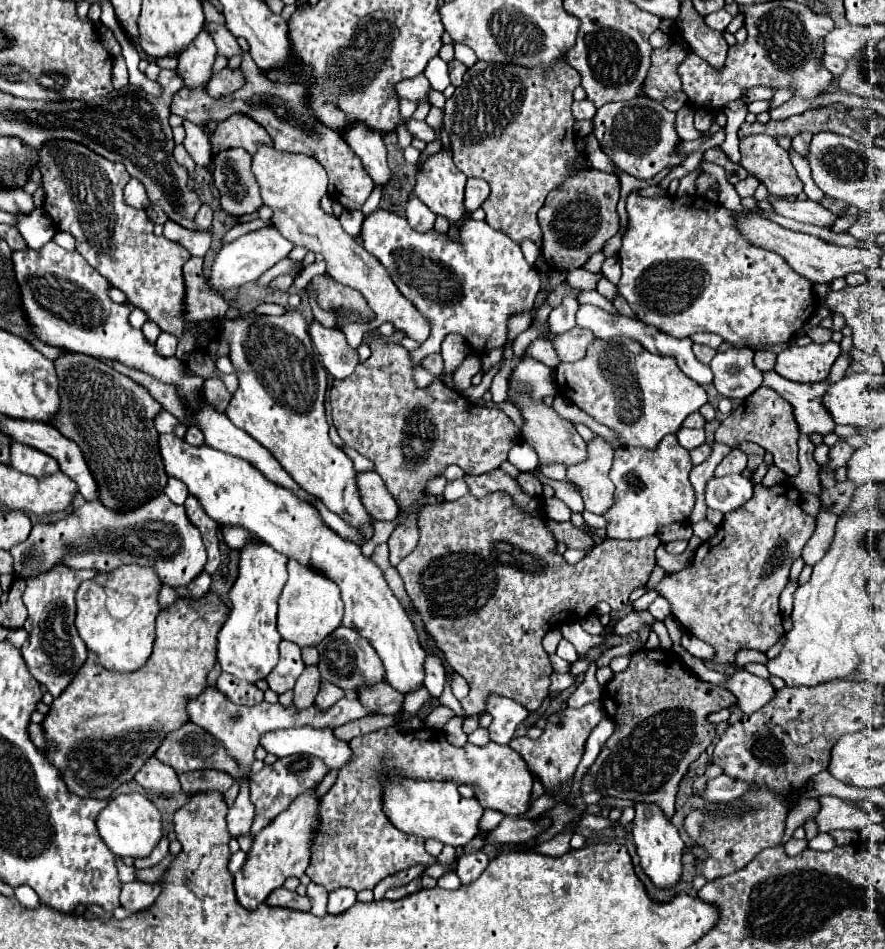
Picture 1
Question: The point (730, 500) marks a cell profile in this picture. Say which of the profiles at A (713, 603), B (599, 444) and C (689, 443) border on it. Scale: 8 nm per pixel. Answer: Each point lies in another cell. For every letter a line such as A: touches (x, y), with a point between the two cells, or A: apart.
A: touches (743, 504)
B: apart
C: apart

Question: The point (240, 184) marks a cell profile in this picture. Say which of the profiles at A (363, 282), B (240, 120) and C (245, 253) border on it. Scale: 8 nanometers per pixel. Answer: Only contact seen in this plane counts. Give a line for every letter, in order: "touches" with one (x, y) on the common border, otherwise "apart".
A: touches (256, 180)
B: touches (234, 147)
C: apart

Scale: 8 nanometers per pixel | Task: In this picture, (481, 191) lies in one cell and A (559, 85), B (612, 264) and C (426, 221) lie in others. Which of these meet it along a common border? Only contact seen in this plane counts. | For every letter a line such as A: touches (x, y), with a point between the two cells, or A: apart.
A: touches (488, 186)
B: apart
C: apart

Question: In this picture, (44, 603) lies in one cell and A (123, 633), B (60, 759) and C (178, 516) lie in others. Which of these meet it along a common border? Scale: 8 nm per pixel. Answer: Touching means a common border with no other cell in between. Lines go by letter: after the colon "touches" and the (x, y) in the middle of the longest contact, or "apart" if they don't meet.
A: touches (75, 612)
B: touches (74, 677)
C: touches (67, 565)

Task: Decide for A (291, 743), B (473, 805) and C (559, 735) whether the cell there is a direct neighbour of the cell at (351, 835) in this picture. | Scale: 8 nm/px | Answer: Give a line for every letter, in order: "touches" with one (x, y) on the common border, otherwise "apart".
A: touches (352, 759)
B: touches (408, 779)
C: touches (521, 757)

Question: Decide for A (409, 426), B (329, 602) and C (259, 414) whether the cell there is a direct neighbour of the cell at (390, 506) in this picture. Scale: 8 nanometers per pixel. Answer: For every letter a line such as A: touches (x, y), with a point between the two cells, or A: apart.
A: touches (388, 489)
B: apart
C: touches (360, 498)

